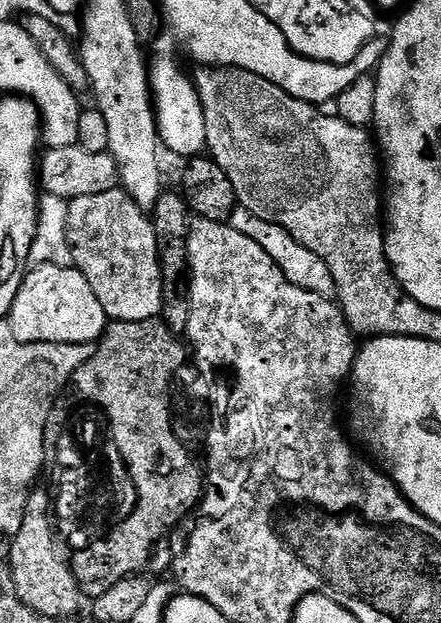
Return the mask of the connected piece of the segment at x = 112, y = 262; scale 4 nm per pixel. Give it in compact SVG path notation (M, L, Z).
M116 187L105 193L79 197L68 202L66 235L69 241L72 266L76 267L92 286L98 301L110 320L119 322L158 318L163 312L163 278L160 273L156 234L148 214L128 197L127 192Z

